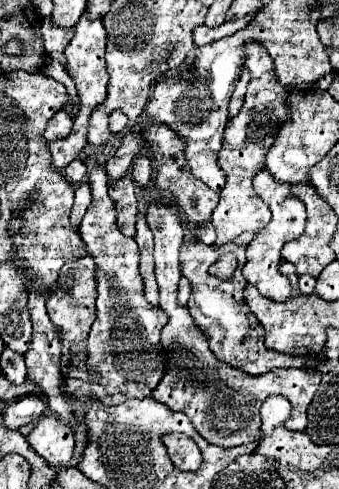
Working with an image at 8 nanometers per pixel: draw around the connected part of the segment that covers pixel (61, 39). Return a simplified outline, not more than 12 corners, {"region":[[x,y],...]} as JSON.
{"region":[[44,18],[40,34],[46,52],[52,58],[64,60],[74,30],[52,26],[50,18]]}

